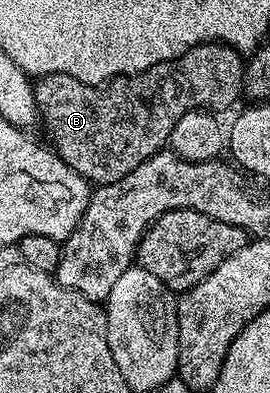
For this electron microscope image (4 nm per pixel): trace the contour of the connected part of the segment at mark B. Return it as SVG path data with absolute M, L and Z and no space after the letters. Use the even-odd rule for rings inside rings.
M203 42L201 46L190 48L182 56L178 56L174 60L166 60L165 62L153 62L150 68L146 68L137 74L122 74L118 78L105 82L103 86L91 86L82 80L74 80L74 76L69 74L45 74L35 83L36 105L38 107L39 117L42 119L42 126L48 129L47 141L50 143L51 149L67 166L74 168L74 172L78 172L81 176L88 179L89 183L95 184L99 178L109 178L112 182L122 180L122 176L130 176L130 172L134 172L134 168L138 168L138 164L142 164L146 160L150 160L150 156L154 156L158 151L165 149L169 145L172 133L174 132L174 124L178 124L178 120L182 120L182 116L186 116L186 112L191 110L209 110L212 112L221 112L227 106L232 106L236 101L241 101L244 92L244 68L246 62L242 57L241 51L236 50L233 46L225 46L223 42Z

